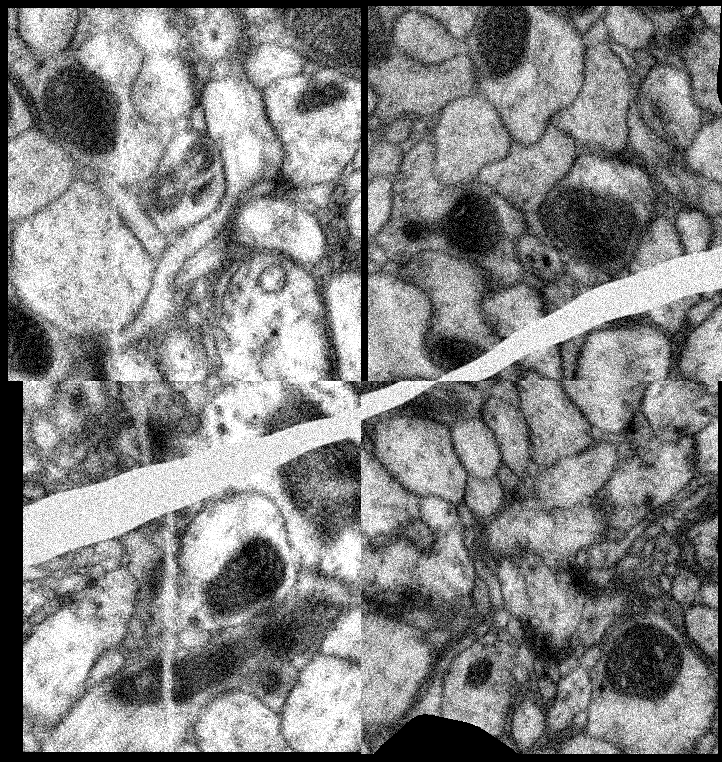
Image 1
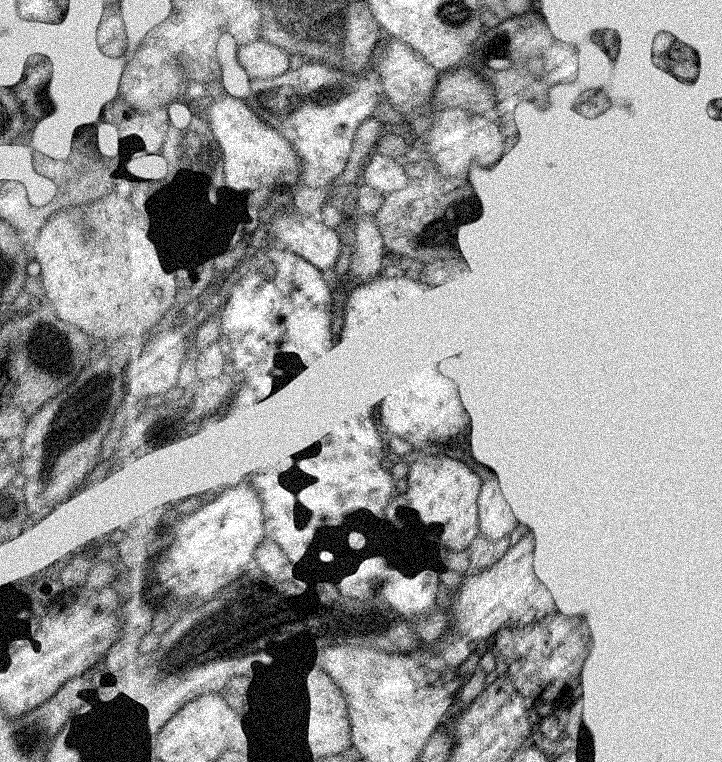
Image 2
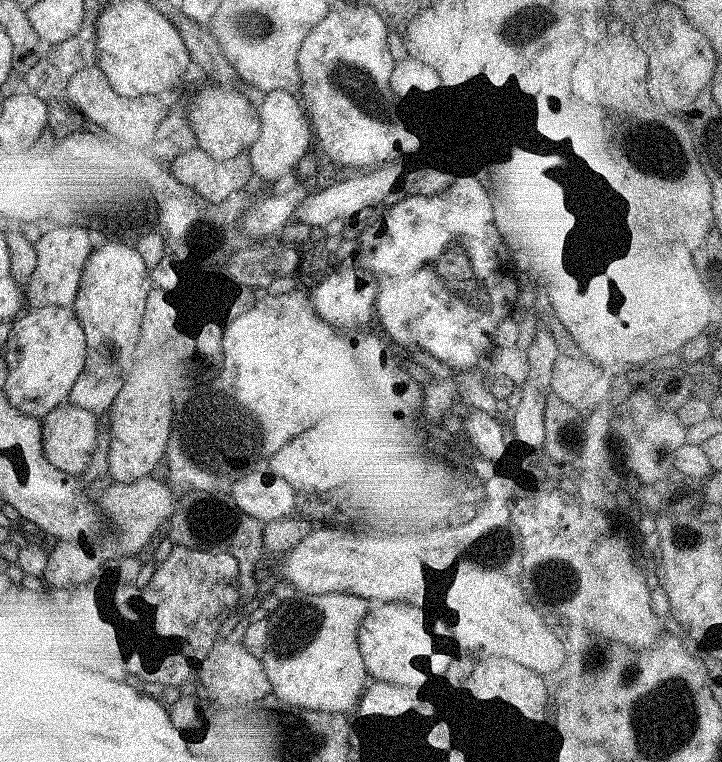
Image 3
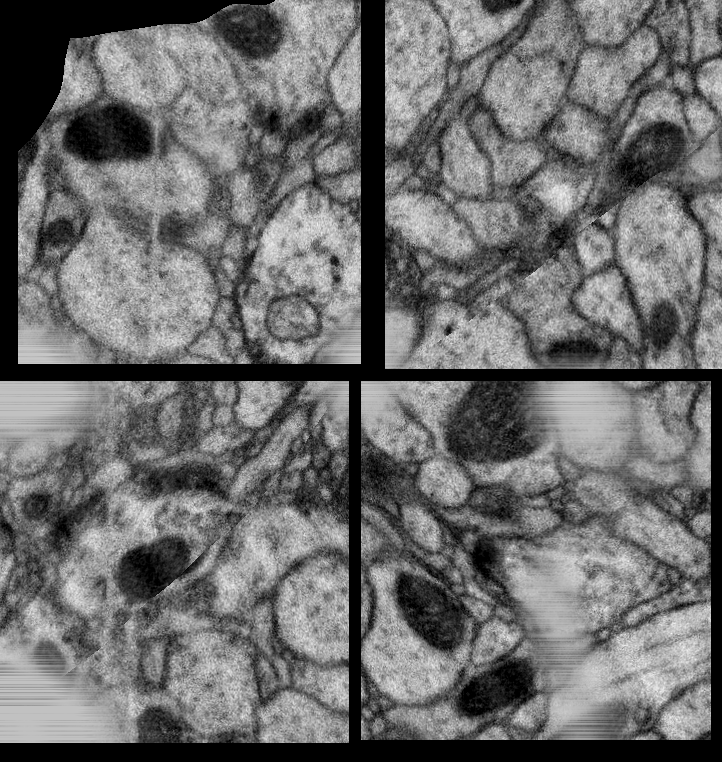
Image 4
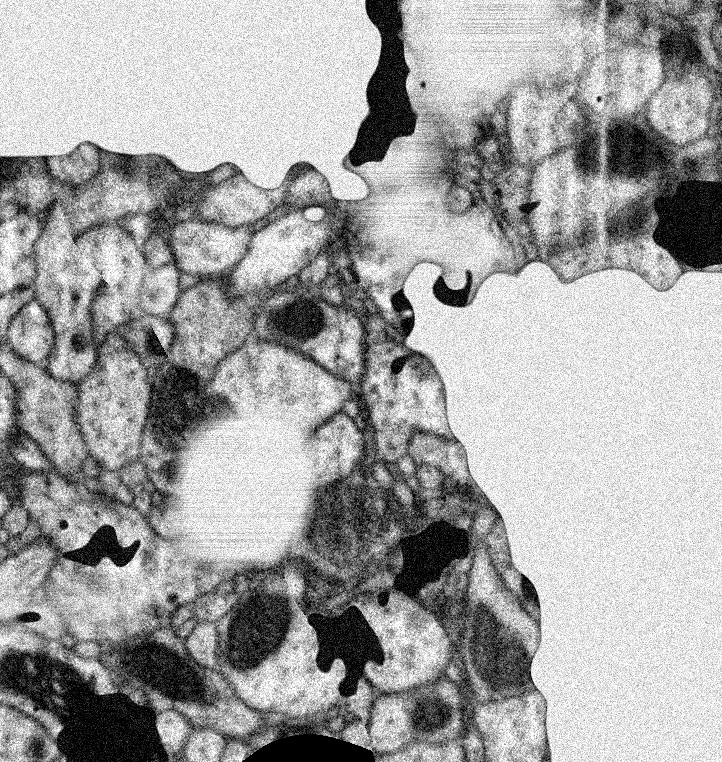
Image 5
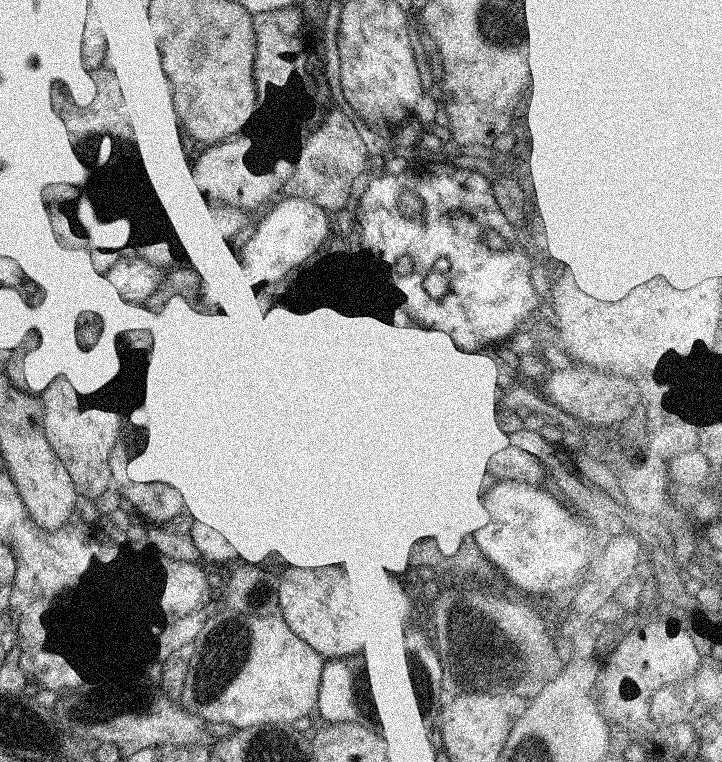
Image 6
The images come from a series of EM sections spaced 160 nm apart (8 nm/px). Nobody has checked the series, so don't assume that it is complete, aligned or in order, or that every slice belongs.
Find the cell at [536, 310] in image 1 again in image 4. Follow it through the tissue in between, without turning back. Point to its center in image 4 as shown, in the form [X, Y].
[606, 299]

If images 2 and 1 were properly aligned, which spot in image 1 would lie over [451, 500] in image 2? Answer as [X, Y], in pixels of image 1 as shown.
[427, 455]

